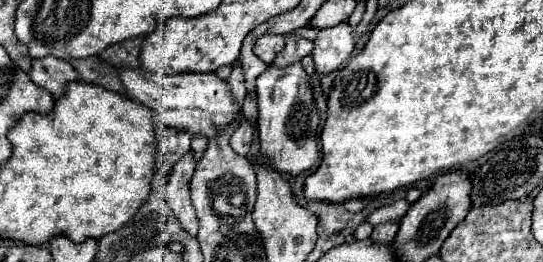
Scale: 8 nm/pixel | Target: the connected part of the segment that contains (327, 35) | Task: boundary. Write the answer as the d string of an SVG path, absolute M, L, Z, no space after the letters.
M349 21L317 33L313 59L319 73L331 73L343 65L355 47L355 33Z

